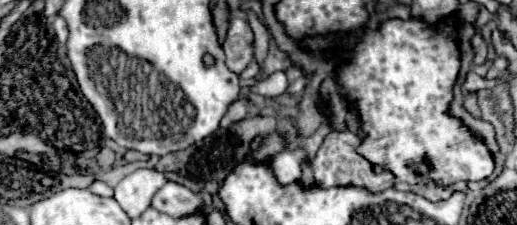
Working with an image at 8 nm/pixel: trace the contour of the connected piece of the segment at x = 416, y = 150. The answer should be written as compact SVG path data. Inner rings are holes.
M456 18L436 24L436 28L422 20L386 20L378 32L358 32L360 42L350 54L344 54L344 64L338 68L342 90L348 96L350 106L360 112L364 130L368 132L364 146L360 146L360 154L378 166L388 166L388 170L396 174L396 182L418 182L420 178L414 168L422 158L432 162L432 178L440 180L444 186L450 186L456 180L482 180L494 172L494 160L488 148L480 140L474 140L458 118L446 114L452 100L452 86L460 70L460 52L454 34L456 24Z

